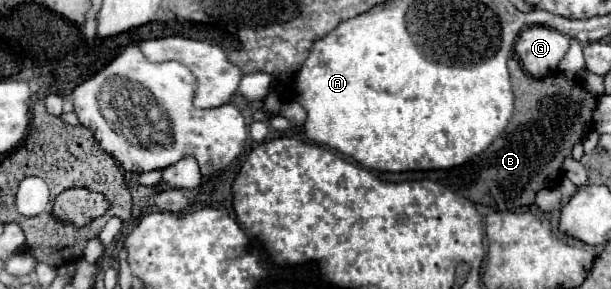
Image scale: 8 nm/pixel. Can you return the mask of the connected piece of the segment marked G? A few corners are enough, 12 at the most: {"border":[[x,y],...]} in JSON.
{"border":[[530,26],[516,54],[534,78],[558,72],[569,38]]}

